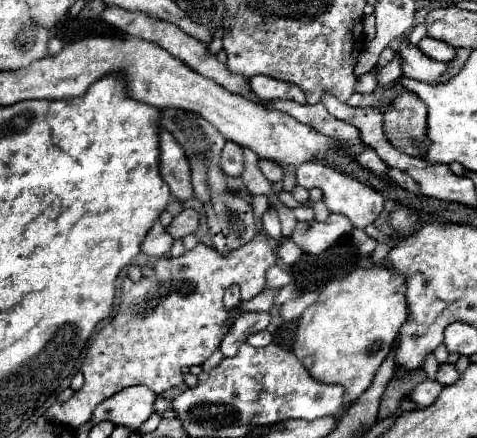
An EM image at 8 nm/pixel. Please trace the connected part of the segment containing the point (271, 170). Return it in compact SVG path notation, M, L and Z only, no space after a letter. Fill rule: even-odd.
M259 159L259 167L261 167L261 173L263 173L271 183L275 183L275 181L283 181L283 169L279 169L277 163Z

